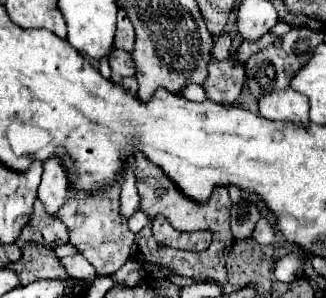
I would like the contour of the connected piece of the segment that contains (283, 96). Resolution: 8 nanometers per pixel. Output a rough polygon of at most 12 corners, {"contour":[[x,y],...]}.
{"contour":[[294,90],[260,96],[260,116],[308,124],[308,98]]}

